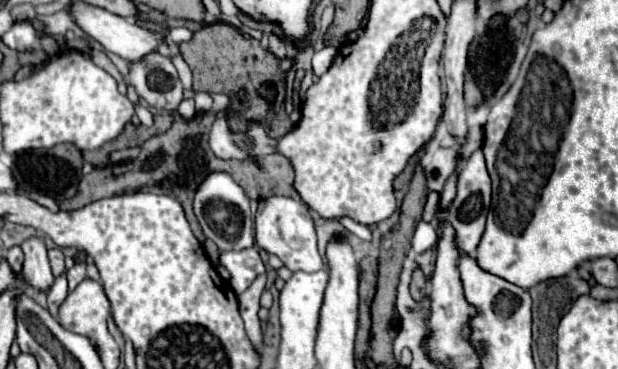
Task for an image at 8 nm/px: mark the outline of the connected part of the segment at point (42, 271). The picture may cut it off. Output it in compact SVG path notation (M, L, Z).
M33 235L21 243L21 249L25 253L25 263L23 263L23 275L25 281L31 287L37 287L41 291L47 291L53 283L53 273L49 267L47 259L47 247L45 241L39 235Z

